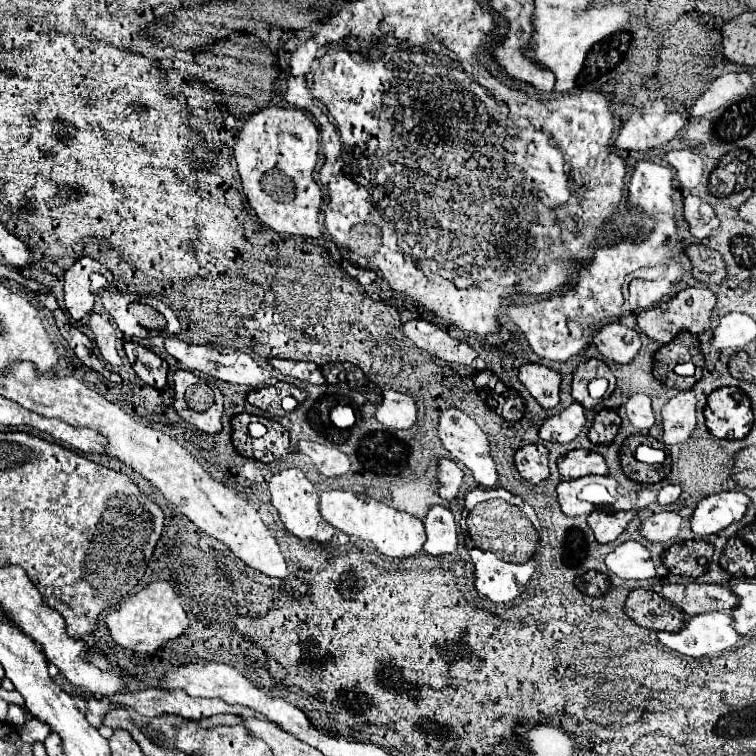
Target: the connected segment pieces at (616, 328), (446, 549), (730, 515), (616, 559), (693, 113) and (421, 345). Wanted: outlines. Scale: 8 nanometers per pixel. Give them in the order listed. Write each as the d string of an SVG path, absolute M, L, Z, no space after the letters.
M622 323L602 325L600 331L594 335L592 343L602 353L602 357L616 363L630 363L642 347L640 335Z
M442 505L430 507L430 511L424 517L424 529L426 529L426 543L424 553L428 555L446 555L454 553L458 547L458 529L456 521L450 509Z
M740 491L730 493L714 493L696 503L696 509L690 517L690 529L696 535L712 535L738 521L746 507L748 497Z
M626 541L606 555L606 567L620 579L652 579L656 577L650 551L638 541Z
M726 73L710 83L710 87L688 109L688 117L700 117L714 109L720 109L736 95L744 95L752 89L752 77L748 73Z
M424 319L406 321L404 327L402 327L402 333L420 351L426 351L426 353L434 355L436 359L440 359L440 361L444 361L448 365L454 365L454 369L458 365L472 367L474 371L486 367L486 363L478 357L478 353L470 345L450 337L446 331L442 331L440 327L436 327L430 321L424 321Z

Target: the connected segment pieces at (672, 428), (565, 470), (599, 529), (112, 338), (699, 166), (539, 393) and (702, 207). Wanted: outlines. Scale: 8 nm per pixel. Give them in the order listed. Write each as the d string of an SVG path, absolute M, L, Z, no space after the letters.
M680 391L662 407L662 441L666 445L682 443L696 427L696 397L692 391Z
M572 449L558 459L558 471L562 479L578 479L586 475L608 475L606 461L600 453L588 449Z
M592 511L588 515L588 525L594 531L594 537L598 543L610 543L614 541L628 525L628 521L634 517L634 511Z
M92 313L90 315L90 329L94 333L94 339L96 339L96 345L104 357L106 363L110 363L112 366L122 365L122 359L116 351L116 329L114 325L104 317L104 315L98 315L98 313Z
M668 151L662 159L674 169L682 189L694 189L700 183L704 161L694 151Z
M528 363L522 365L518 371L518 381L528 389L528 393L542 405L542 407L554 407L558 405L560 397L560 373L536 365L536 363Z
M694 195L684 197L684 221L688 223L688 229L696 239L708 237L708 233L718 227L714 209Z

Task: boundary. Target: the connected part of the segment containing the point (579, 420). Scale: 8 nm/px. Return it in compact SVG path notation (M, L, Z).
M572 403L570 407L562 409L560 413L548 417L542 421L542 427L538 431L538 437L542 441L556 441L556 443L570 443L576 439L576 435L582 431L586 423L584 407L578 403Z

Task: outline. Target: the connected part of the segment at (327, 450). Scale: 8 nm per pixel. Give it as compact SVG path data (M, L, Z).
M298 441L296 449L304 455L308 455L324 477L338 477L338 475L344 475L346 471L350 471L348 457L342 451L338 451L336 447L326 447L326 445L312 443L312 441Z

